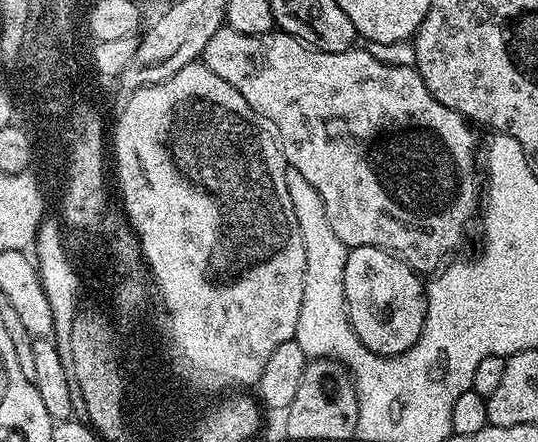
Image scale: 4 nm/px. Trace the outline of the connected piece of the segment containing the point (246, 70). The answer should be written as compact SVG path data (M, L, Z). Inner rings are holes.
M226 25L217 29L213 37L209 37L209 43L205 45L201 56L202 63L217 77L229 81L245 101L259 115L260 119L266 121L272 132L279 140L279 148L283 150L283 158L287 160L288 167L295 167L321 193L321 201L325 205L325 217L329 217L329 226L337 237L349 249L353 247L380 247L396 255L401 261L405 261L417 272L424 270L423 263L431 263L450 251L455 251L463 243L467 235L467 222L478 216L481 211L481 175L475 172L475 135L470 131L468 120L464 119L453 109L441 105L429 93L425 81L420 77L414 66L398 67L389 65L385 61L377 61L365 49L352 49L341 53L325 53L316 51L315 48L300 43L289 33L278 29L260 35L249 33L237 33L237 29Z

